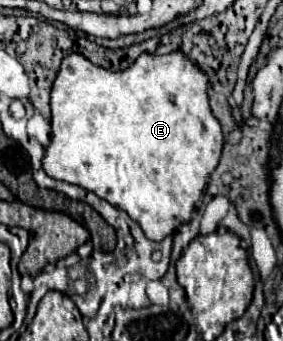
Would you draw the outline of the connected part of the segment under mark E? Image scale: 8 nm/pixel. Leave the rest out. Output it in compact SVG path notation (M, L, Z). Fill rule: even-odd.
M171 52L171 54L141 54L133 66L129 66L127 70L121 72L111 72L105 70L93 62L89 62L85 56L81 54L69 54L63 58L61 62L61 70L53 82L53 92L51 92L51 144L45 148L45 158L43 158L43 170L55 178L55 180L63 180L75 186L81 186L93 194L97 194L99 198L107 200L111 206L117 206L121 210L125 210L145 232L145 236L153 242L161 242L165 236L173 234L181 224L191 220L191 214L197 206L197 202L201 200L207 180L211 176L211 172L217 168L219 156L221 156L221 148L223 148L223 134L221 134L221 126L217 122L217 118L211 114L209 108L209 100L207 100L207 76L205 72L201 72L191 60L187 60L187 56L183 56L181 52Z

